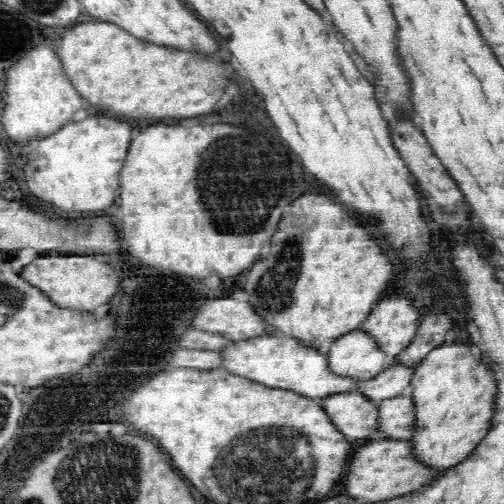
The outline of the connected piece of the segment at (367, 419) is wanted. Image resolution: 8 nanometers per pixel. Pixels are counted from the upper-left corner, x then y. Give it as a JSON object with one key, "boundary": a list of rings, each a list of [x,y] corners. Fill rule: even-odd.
{"boundary":[[[344,391],[321,398],[319,407],[344,440],[364,440],[376,432],[377,405],[366,402],[359,391]]]}

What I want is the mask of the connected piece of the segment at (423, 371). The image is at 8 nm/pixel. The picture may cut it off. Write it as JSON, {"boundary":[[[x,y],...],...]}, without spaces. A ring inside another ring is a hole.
{"boundary":[[[469,346],[436,348],[410,378],[409,393],[412,392],[414,402],[414,436],[410,438],[410,450],[414,460],[426,466],[432,476],[442,476],[462,464],[489,429],[495,388],[476,356],[474,348]]]}

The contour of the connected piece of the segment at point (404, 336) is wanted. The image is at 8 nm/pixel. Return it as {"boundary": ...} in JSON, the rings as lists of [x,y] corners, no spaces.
{"boundary":[[[406,298],[384,300],[362,323],[361,330],[372,339],[388,361],[406,350],[419,327],[418,313]]]}

